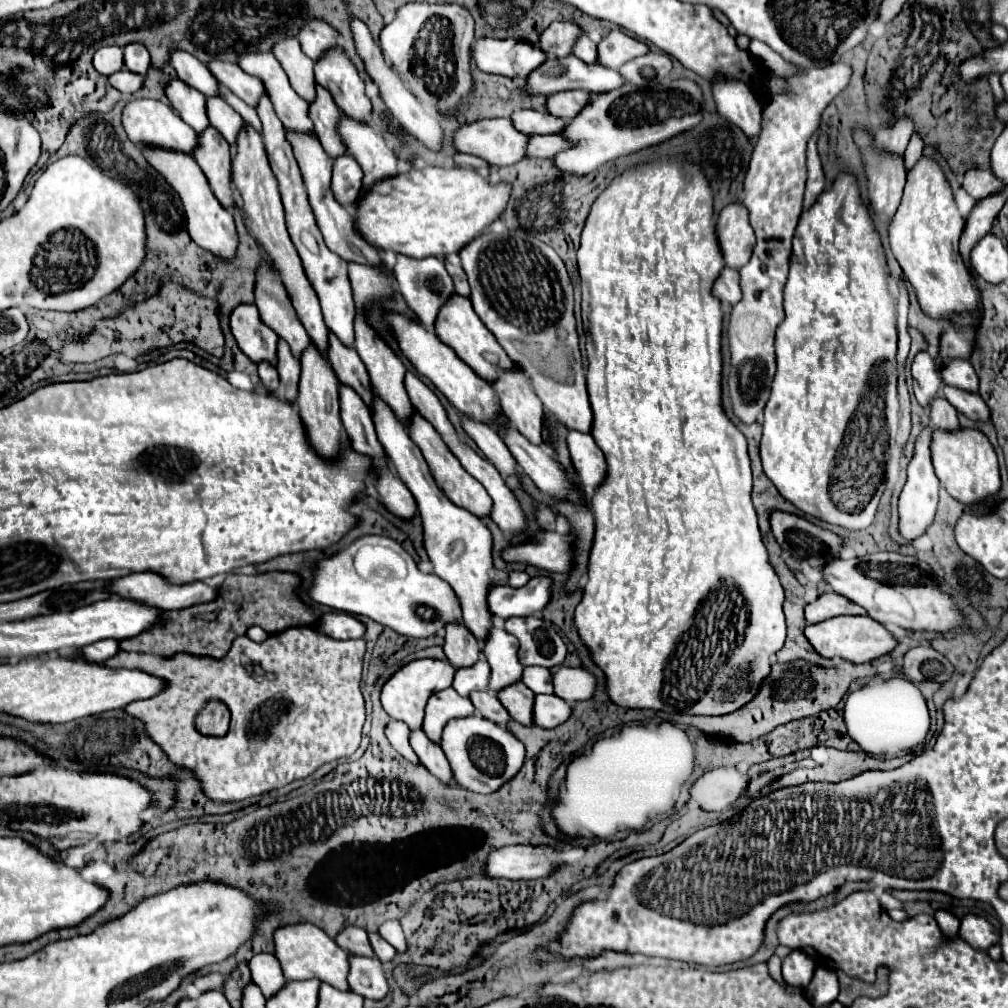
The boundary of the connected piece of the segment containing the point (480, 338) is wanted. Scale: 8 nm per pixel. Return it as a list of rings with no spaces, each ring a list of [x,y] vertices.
[[[453,294],[453,298],[449,298],[449,302],[445,302],[445,306],[441,306],[441,314],[437,314],[437,322],[435,322],[433,330],[441,342],[451,346],[455,350],[455,354],[463,362],[467,362],[487,382],[493,382],[501,368],[507,370],[509,366],[513,366],[513,362],[505,354],[505,350],[501,350],[499,342],[493,338],[493,334],[489,334],[485,324],[477,318],[477,314],[473,314],[471,300],[461,294]]]

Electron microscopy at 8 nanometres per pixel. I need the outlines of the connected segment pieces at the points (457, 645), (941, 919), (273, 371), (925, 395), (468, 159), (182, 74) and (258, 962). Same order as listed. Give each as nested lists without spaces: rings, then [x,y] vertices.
[[[449,624],[445,636],[445,656],[455,668],[473,666],[479,660],[479,642],[477,638],[461,624]]]
[[[937,910],[935,920],[939,922],[945,936],[955,936],[959,932],[959,918],[955,918],[949,910]]]
[[[259,362],[259,376],[269,392],[277,392],[279,388],[279,374],[275,366],[269,366],[269,362]]]
[[[919,352],[913,360],[913,392],[917,402],[929,412],[929,400],[939,396],[941,378],[935,370],[935,362],[927,352]]]
[[[455,154],[453,156],[455,164],[457,166],[463,166],[463,168],[473,168],[473,170],[479,170],[479,168],[489,168],[487,162],[483,162],[481,158],[477,156],[467,156],[467,154]]]
[[[173,50],[171,52],[171,66],[177,70],[179,80],[183,80],[187,86],[193,86],[195,90],[201,90],[201,94],[205,94],[207,98],[221,96],[217,78],[195,56],[191,56],[183,50]]]
[[[257,954],[249,960],[249,970],[253,982],[261,988],[265,998],[271,998],[277,994],[285,984],[285,976],[281,974],[281,964],[273,954]]]

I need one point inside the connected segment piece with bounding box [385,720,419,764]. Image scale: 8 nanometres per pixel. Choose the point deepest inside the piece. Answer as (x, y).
(398, 734)

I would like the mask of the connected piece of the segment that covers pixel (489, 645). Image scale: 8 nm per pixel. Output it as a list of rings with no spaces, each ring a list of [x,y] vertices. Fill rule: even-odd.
[[[493,626],[483,646],[483,652],[491,666],[491,680],[489,680],[491,692],[497,694],[501,686],[511,686],[513,682],[521,680],[523,666],[517,658],[517,650],[519,650],[517,638],[509,636],[503,628]]]

